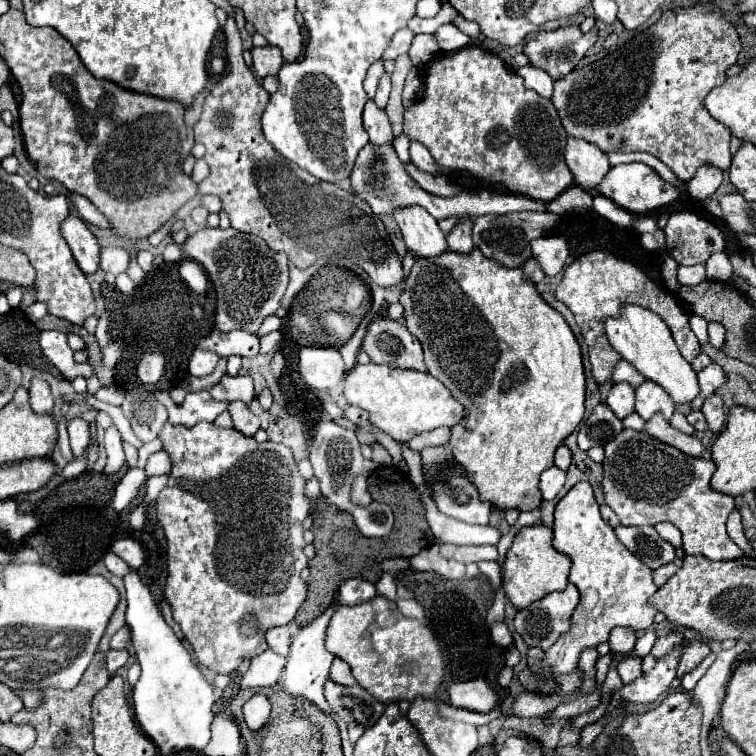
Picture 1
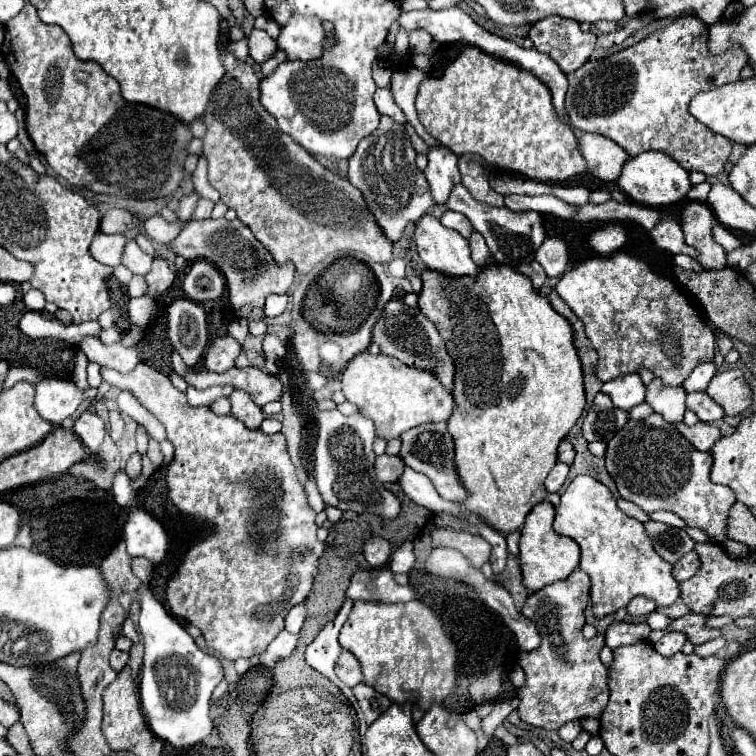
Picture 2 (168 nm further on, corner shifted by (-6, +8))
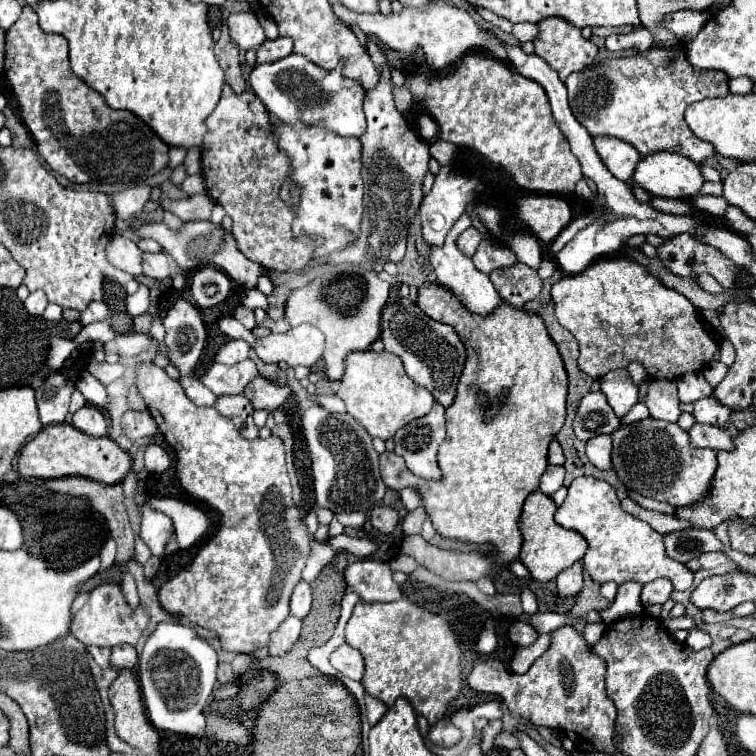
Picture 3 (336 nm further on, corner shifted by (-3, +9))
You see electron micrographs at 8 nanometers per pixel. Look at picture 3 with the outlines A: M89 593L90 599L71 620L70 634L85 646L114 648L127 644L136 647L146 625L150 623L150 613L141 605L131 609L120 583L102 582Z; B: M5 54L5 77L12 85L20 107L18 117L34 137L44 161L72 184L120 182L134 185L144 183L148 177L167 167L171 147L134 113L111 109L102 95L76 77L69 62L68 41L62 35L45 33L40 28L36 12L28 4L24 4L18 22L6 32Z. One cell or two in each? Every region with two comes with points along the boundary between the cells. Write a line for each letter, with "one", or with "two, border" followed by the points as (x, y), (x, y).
A: one
B: one

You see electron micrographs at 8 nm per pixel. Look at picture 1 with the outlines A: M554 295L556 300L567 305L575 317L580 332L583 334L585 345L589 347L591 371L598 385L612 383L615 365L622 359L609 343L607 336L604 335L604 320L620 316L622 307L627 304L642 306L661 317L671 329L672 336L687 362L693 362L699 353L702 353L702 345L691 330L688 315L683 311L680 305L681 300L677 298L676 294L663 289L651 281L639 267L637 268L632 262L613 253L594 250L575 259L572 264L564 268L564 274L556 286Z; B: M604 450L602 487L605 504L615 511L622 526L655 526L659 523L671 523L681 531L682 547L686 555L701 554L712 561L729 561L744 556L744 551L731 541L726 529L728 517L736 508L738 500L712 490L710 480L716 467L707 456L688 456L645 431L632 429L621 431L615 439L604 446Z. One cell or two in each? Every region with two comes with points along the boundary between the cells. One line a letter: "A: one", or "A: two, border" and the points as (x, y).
A: one
B: one

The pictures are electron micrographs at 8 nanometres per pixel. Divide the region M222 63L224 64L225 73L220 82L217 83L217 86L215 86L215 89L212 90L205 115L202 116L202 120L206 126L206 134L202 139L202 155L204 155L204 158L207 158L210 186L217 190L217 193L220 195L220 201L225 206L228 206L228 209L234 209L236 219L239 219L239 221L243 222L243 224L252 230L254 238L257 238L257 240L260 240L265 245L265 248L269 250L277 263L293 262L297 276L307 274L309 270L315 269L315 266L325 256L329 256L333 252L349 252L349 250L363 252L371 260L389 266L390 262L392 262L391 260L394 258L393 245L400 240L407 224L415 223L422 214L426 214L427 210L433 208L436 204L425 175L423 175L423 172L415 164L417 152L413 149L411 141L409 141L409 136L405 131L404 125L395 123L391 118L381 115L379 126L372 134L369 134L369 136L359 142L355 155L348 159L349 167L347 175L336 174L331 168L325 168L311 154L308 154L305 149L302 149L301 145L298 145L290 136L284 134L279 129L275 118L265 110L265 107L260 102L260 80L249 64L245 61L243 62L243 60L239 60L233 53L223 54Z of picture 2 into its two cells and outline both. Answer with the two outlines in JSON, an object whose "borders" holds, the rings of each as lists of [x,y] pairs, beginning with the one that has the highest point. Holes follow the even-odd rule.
{"borders":[[[[233,53],[223,54],[222,63],[224,64],[225,73],[220,82],[217,83],[217,86],[215,86],[215,89],[212,90],[205,115],[202,116],[202,120],[206,126],[206,134],[202,139],[202,155],[204,155],[204,158],[207,158],[210,186],[217,190],[217,193],[220,195],[220,201],[223,202],[225,206],[228,206],[228,209],[234,209],[236,219],[239,219],[239,221],[243,222],[243,224],[252,230],[254,238],[257,238],[257,240],[260,240],[260,242],[265,245],[265,248],[269,250],[277,263],[293,262],[297,276],[307,274],[309,270],[315,269],[315,266],[317,266],[325,256],[329,256],[329,254],[333,254],[333,252],[349,252],[349,250],[363,252],[363,254],[371,260],[389,266],[390,262],[392,262],[391,260],[394,258],[394,242],[389,239],[388,235],[384,234],[384,230],[381,230],[381,226],[377,223],[373,213],[368,210],[367,203],[365,203],[363,198],[363,193],[352,186],[345,175],[336,174],[331,168],[325,168],[325,166],[320,164],[311,154],[308,154],[305,149],[302,149],[301,145],[298,145],[290,136],[284,134],[284,132],[279,129],[275,118],[265,110],[265,107],[262,106],[260,102],[260,80],[249,64],[245,61],[243,62],[243,60],[239,60]]],[[[381,115],[379,126],[359,142],[355,155],[348,159],[345,176],[363,193],[368,210],[394,243],[400,240],[407,224],[415,223],[436,204],[425,175],[415,164],[416,155],[404,125]]]]}

